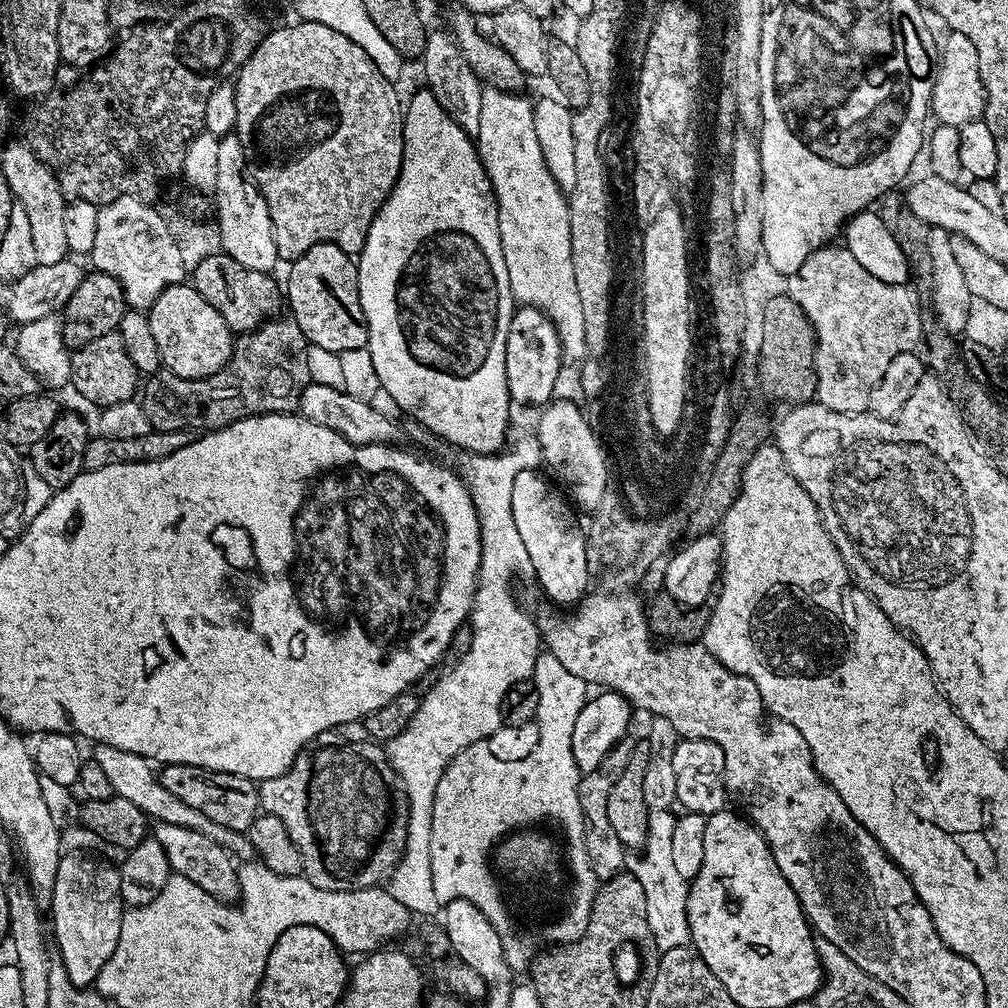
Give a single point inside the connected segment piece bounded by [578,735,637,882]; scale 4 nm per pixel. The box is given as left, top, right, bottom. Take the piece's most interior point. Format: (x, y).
(606, 851)

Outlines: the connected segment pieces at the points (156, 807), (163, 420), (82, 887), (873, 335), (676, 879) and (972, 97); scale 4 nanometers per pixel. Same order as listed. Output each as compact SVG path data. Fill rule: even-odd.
M96 744L93 749L93 752L90 752L91 759L96 760L98 766L102 766L113 793L126 798L126 802L134 802L134 806L138 806L138 810L145 812L153 821L198 830L198 834L206 834L206 838L214 838L214 842L218 842L223 848L228 849L233 857L248 858L253 855L252 844L245 833L235 832L226 826L218 826L218 822L206 818L206 814L202 814L202 810L194 810L194 806L186 806L186 802L182 802L182 798L170 794L170 790L166 790L160 785L157 769L144 757L130 754L126 750L118 750L118 746Z
M273 318L267 324L261 324L259 328L253 332L245 332L233 343L232 357L226 362L226 366L222 366L222 370L218 370L214 374L210 374L201 380L187 380L181 376L175 376L174 373L167 370L151 373L143 381L142 384L142 403L146 410L146 418L150 418L150 426L153 430L158 432L188 432L192 428L200 428L196 430L215 430L218 428L225 428L239 420L245 420L248 416L275 416L277 414L292 414L299 409L302 392L306 390L306 386L312 383L309 369L309 359L307 357L307 350L309 347L308 339L302 334L302 330L297 326L296 321L291 318Z
M65 851L58 862L50 907L50 930L56 934L54 948L60 951L59 963L63 964L74 986L95 985L102 966L106 966L110 954L114 954L114 946L118 946L122 934L126 905L120 893L119 867L84 852Z
M846 246L836 247L814 250L814 254L810 254L810 258L787 277L786 294L806 310L806 318L810 318L816 331L816 400L830 410L855 416L868 412L870 390L878 386L890 362L898 358L898 354L916 352L921 347L922 311L908 284L891 284L882 282L882 278L874 278L874 274L865 270Z
M667 808L666 810L649 811L648 833L646 834L646 842L644 843L644 847L642 849L642 855L644 855L644 857L641 858L640 865L638 865L637 868L634 868L634 875L642 882L642 890L646 890L646 918L650 922L650 940L653 945L655 943L657 944L657 949L659 949L660 952L665 952L666 950L674 950L675 948L687 948L692 943L692 935L690 934L690 922L686 918L686 898L688 897L689 881L683 880L683 878L681 878L681 876L677 873L670 851L670 841L674 834L674 822L676 821L676 818L677 813L673 811L672 808Z
M949 31L947 35L945 40L943 37L938 48L938 67L930 112L939 123L960 129L983 117L988 99L984 93L984 83L978 66L978 50L974 50L974 42L970 42L966 34Z

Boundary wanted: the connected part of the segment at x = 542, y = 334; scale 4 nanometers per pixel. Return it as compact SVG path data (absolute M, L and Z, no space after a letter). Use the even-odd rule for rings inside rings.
M520 306L512 313L512 325L506 342L506 368L508 370L508 393L520 404L544 406L553 399L562 363L560 335L552 319L537 308Z

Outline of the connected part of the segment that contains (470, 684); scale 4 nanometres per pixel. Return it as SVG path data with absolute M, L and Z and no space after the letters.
M535 438L520 440L512 449L501 451L499 454L464 454L461 455L459 475L468 486L472 495L472 504L476 507L476 514L482 521L480 530L480 573L476 579L476 593L472 599L470 623L474 630L474 642L470 642L470 650L455 661L456 664L428 693L423 693L418 710L414 718L395 738L387 741L386 751L392 768L402 778L404 789L408 795L408 833L406 846L402 858L396 863L392 875L387 881L386 888L392 892L394 898L409 908L417 917L432 916L441 911L442 905L434 890L434 874L430 870L430 822L434 810L434 790L438 790L438 782L450 766L450 762L466 746L487 741L494 730L500 728L500 707L502 698L506 698L506 690L514 686L514 682L529 679L536 665L536 659L542 651L542 637L537 621L531 620L520 609L516 596L512 593L512 575L515 572L528 572L531 569L530 557L526 554L525 543L522 542L518 529L514 526L514 515L511 510L511 495L513 493L514 478L519 471L539 469L540 441Z

